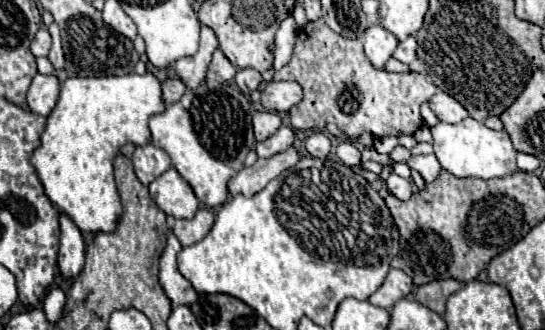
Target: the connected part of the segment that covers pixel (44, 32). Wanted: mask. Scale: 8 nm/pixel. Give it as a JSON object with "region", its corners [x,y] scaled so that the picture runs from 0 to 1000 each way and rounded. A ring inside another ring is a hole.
{"region":[[[77,79],[73,91],[70,91],[70,103],[62,109],[62,121],[59,121],[59,164],[62,170],[84,170],[88,158],[92,158],[92,145],[95,145],[95,115],[92,115],[92,97],[88,97],[88,85],[84,79]]]}

